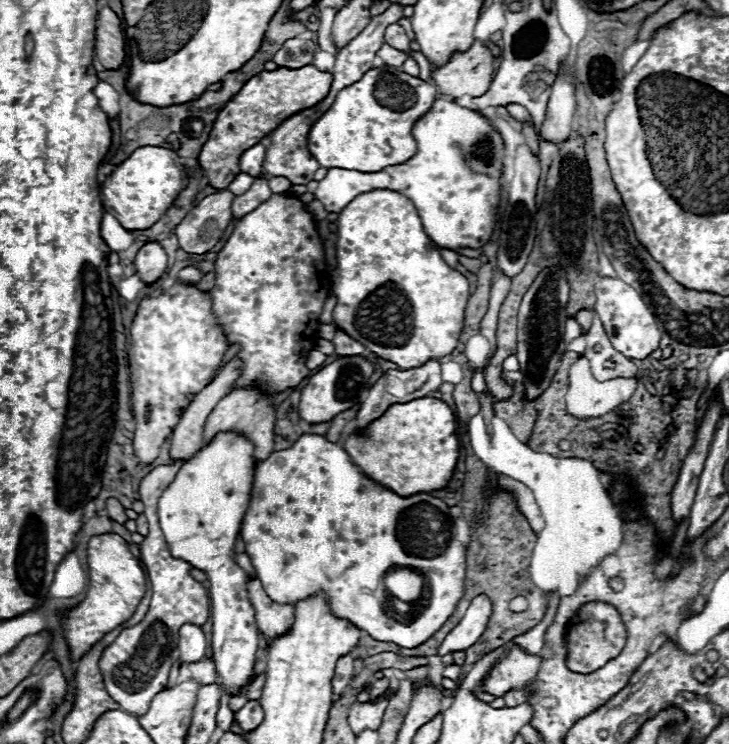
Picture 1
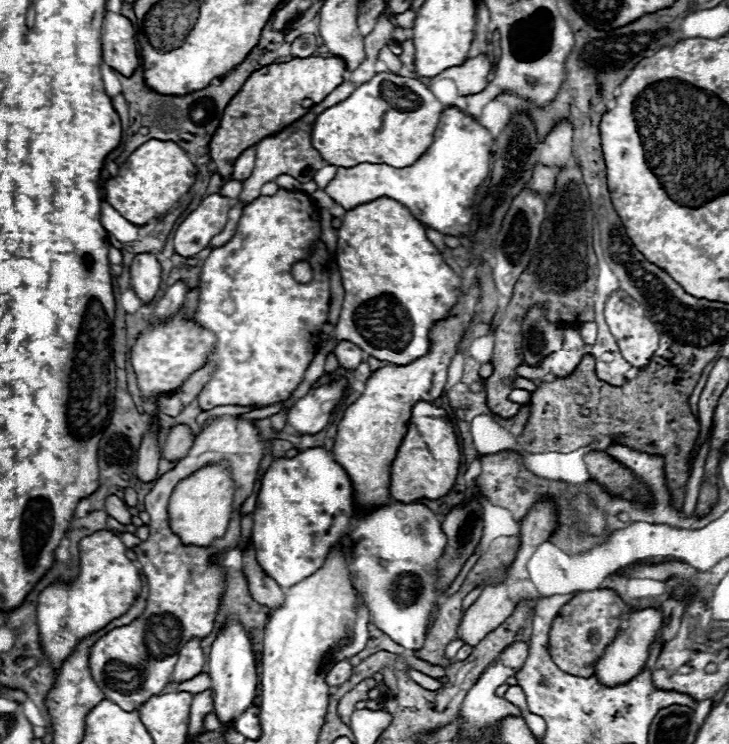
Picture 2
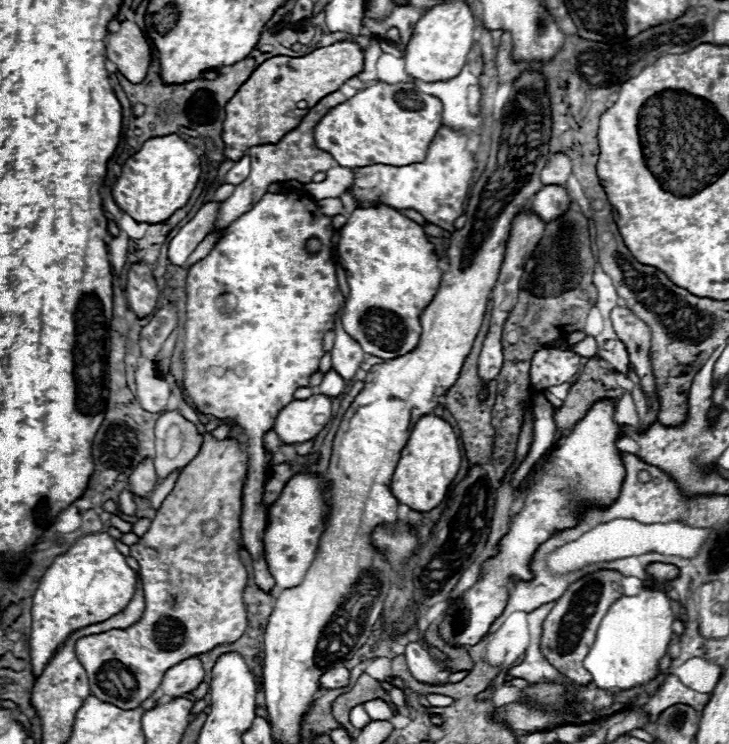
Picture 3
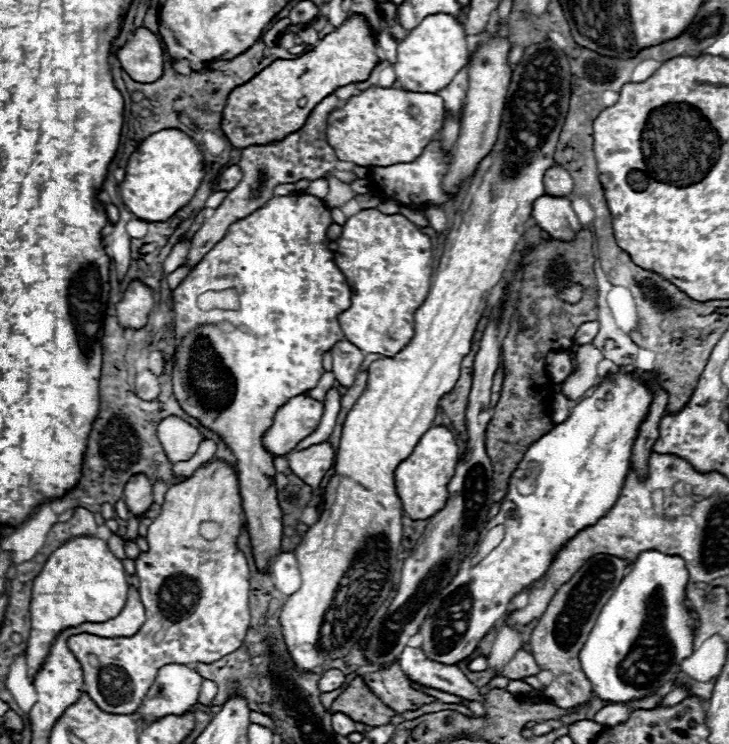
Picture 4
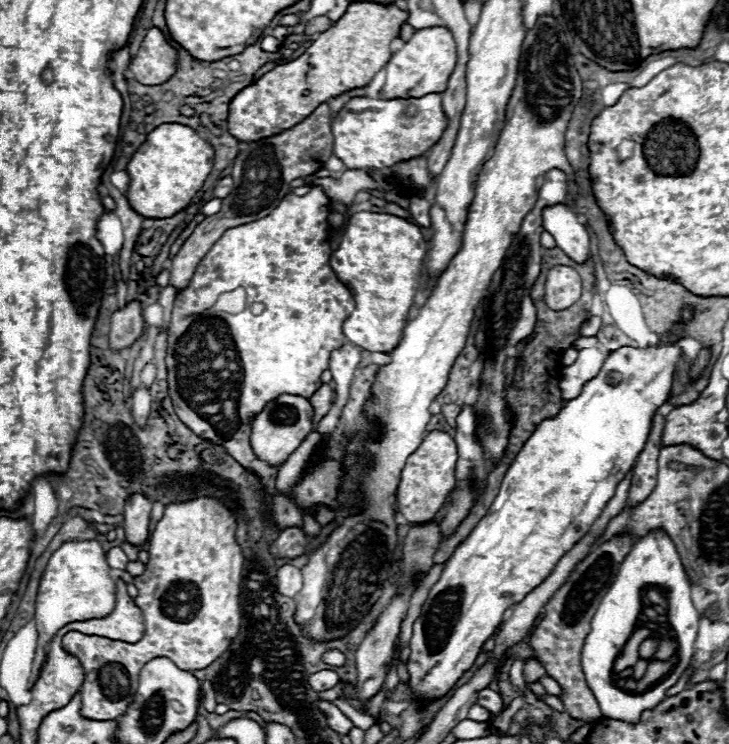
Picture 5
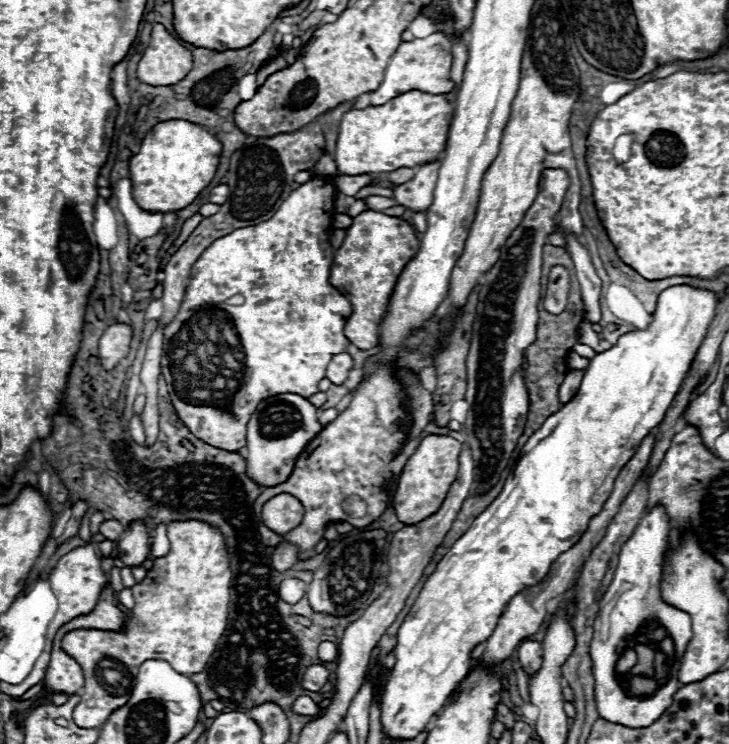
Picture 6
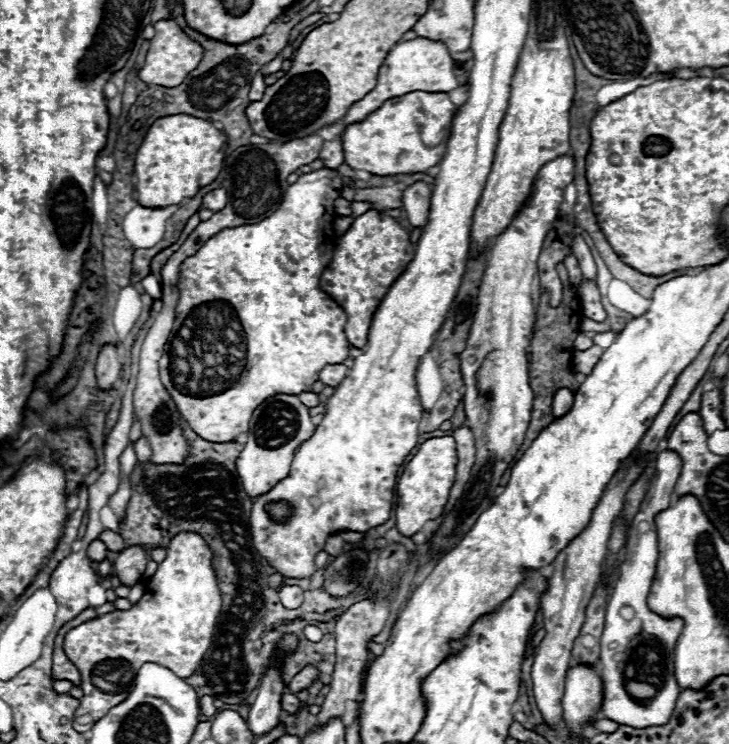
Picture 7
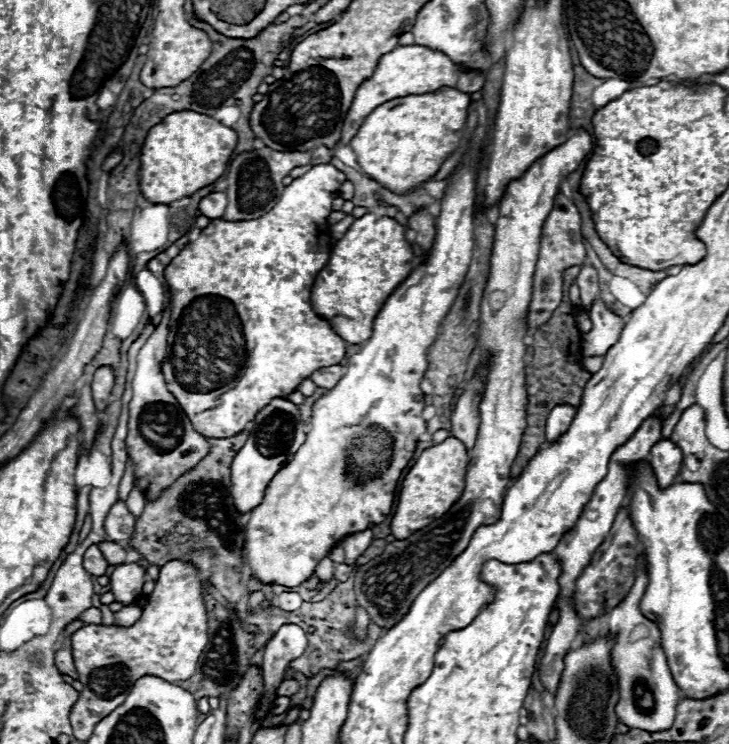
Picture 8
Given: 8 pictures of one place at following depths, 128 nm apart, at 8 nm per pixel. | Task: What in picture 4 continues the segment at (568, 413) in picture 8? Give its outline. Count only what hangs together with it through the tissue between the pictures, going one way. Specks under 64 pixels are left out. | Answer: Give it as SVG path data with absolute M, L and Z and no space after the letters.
M574 344L570 348L576 350L576 368L560 386L562 386L562 394L568 400L578 400L592 386L596 386L598 362L602 362L604 356L594 344L584 344L584 346L576 346Z

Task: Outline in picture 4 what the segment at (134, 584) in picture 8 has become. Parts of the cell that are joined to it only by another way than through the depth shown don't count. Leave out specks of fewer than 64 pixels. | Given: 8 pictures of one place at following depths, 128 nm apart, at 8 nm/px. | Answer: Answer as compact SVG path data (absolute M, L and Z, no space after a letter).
M144 474L134 476L124 488L124 502L132 516L142 516L152 506L152 484Z

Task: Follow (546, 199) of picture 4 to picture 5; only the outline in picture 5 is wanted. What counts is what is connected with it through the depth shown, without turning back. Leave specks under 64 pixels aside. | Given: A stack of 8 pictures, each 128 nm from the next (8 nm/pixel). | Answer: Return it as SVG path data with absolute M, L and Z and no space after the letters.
M546 206L542 210L542 220L544 220L544 230L550 232L556 240L558 248L564 248L564 252L578 264L584 264L592 260L590 252L590 238L586 228L578 222L576 214L564 206Z

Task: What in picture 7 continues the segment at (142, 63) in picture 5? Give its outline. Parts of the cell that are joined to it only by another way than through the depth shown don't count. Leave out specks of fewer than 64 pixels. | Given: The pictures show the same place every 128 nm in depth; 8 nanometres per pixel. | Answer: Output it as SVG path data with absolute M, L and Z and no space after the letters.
M172 18L156 22L154 28L156 28L156 34L150 40L150 50L146 54L146 64L138 72L138 76L146 84L156 84L156 86L166 86L166 88L178 86L178 84L184 82L188 72L192 72L192 68L196 68L196 64L200 64L200 60L204 56L204 48L198 42L190 40L186 36L186 32Z

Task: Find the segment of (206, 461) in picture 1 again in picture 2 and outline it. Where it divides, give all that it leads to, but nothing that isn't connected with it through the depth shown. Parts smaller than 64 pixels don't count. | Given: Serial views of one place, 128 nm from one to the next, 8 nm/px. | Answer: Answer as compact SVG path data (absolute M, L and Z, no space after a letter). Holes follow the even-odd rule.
M206 466L188 476L186 480L180 480L168 504L172 532L178 534L184 544L210 546L214 538L220 538L226 532L230 520L232 492L234 492L232 480L222 466ZM226 620L224 630L212 644L212 652L208 658L208 674L212 680L210 692L214 700L214 714L218 716L222 728L226 728L242 712L246 712L252 706L254 698L258 696L258 672L256 672L256 658L252 652L252 644L234 620Z

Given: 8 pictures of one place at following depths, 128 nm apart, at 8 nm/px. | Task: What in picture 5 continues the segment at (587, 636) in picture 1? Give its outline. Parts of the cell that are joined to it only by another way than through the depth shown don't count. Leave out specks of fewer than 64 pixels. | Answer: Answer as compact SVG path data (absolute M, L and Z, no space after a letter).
M620 534L620 536L614 536L612 540L596 546L576 566L576 570L570 574L568 582L544 606L544 616L542 616L540 624L536 626L532 640L530 640L534 656L542 662L546 672L564 688L564 694L560 696L560 700L564 702L566 712L572 718L582 720L584 724L596 722L602 716L598 702L596 702L592 690L588 688L584 670L582 670L584 640L590 632L590 622L598 610L598 604L604 598L604 594L608 592L610 584L614 582L618 568L620 568L624 556L630 552L632 544L634 544L634 538L630 534Z

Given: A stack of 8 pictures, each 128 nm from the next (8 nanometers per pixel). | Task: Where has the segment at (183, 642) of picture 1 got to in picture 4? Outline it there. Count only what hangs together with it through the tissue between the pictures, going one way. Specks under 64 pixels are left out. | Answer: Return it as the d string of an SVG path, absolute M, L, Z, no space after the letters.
M184 664L162 666L152 682L152 688L148 688L148 694L136 710L138 718L152 724L168 714L186 714L198 702L200 684L202 676Z

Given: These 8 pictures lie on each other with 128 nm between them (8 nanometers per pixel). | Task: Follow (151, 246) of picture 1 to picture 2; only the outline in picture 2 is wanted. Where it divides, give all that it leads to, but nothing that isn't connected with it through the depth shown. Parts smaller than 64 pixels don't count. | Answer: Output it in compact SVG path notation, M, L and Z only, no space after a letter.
M138 254L130 266L130 286L142 304L150 304L160 286L160 264L152 254Z

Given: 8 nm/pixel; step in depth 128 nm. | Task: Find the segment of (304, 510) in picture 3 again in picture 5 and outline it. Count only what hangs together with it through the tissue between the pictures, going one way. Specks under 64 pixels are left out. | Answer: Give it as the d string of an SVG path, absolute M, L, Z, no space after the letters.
M290 564L278 570L278 592L282 596L294 598L302 588L302 572Z

